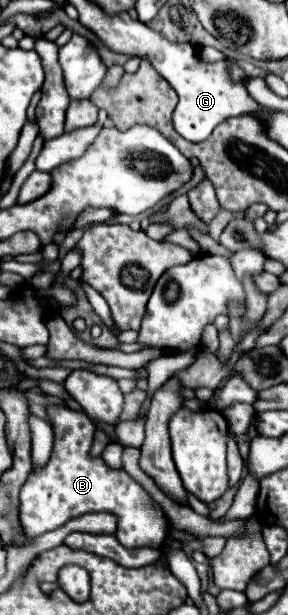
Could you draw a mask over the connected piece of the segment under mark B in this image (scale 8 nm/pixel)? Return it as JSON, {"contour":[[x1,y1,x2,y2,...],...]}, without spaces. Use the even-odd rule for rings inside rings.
{"contour":[[49,404,47,418,55,432,51,460,47,462,47,468,39,468,39,472,35,472,35,468,31,470,19,496,19,518,25,534,35,538,87,512,109,512,117,516,115,536,125,548,161,548,171,530,165,510,123,468,115,470,101,456,91,456,95,424,87,414,67,406]]}

